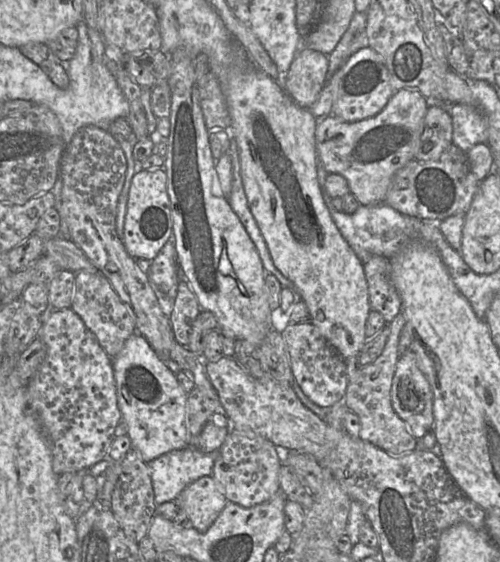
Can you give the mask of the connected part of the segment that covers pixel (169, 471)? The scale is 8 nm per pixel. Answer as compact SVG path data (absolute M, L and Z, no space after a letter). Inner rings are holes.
M186 446L170 451L149 462L155 503L175 501L192 482L212 475L219 450L204 453L195 447Z

